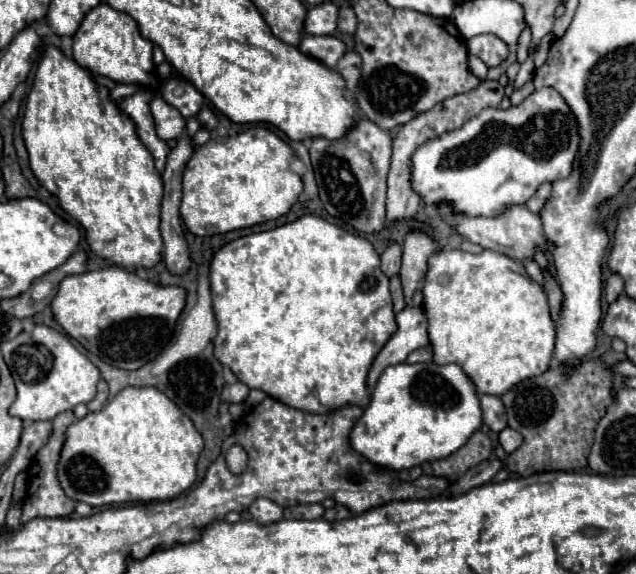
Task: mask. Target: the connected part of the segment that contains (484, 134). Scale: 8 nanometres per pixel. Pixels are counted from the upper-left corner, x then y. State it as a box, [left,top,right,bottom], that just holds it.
[411,88,581,218]

